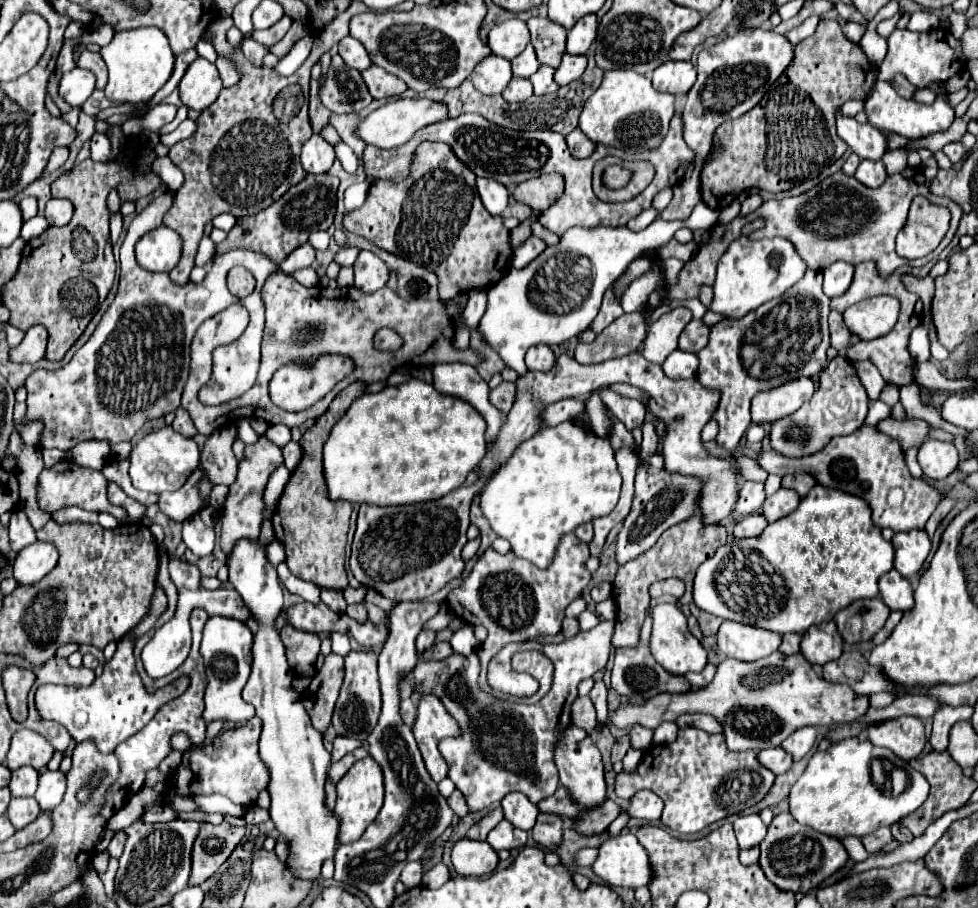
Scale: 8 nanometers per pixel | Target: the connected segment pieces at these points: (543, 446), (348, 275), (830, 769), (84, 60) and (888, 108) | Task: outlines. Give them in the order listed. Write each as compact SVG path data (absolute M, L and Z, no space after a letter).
M566 421L558 427L540 429L530 441L522 443L512 455L512 461L500 467L500 471L492 475L492 481L486 483L480 495L480 507L492 529L512 543L512 551L518 557L524 557L544 569L552 563L552 555L556 551L556 543L560 541L560 535L572 533L578 525L596 517L604 517L612 511L612 507L616 507L620 483L622 477L618 473L614 449L610 447L608 439L600 439L592 431L586 431L572 421Z
M342 267L336 281L338 281L338 287L352 287L354 285L354 269L352 267Z
M846 737L838 743L832 743L828 751L814 753L806 771L790 791L790 813L794 819L820 833L844 839L848 835L870 835L878 827L892 825L914 813L928 797L928 781L921 773L912 771L908 789L898 797L888 797L872 783L870 777L870 765L878 757L880 747L858 737Z
M82 51L80 59L76 61L80 67L90 69L96 75L96 89L104 89L106 87L106 79L108 79L108 71L106 71L106 63L102 59L100 53L92 53L92 51Z
M876 81L876 85L872 87L872 93L870 93L870 99L866 99L866 107L864 111L868 113L868 121L876 127L882 127L890 133L896 133L896 135L902 135L906 139L922 139L926 135L932 135L932 133L938 133L938 131L946 131L956 113L954 113L954 107L948 103L948 93L940 93L936 97L936 101L932 105L922 105L922 103L916 103L912 99L902 99L890 83L884 83L884 81Z

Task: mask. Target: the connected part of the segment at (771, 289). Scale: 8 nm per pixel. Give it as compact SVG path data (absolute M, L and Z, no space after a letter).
M740 237L734 243L730 243L730 247L718 263L714 299L708 311L740 319L748 311L754 311L756 307L764 305L766 301L780 297L784 291L788 291L796 281L804 277L804 271L806 267L800 255L796 255L796 249L792 247L792 243L786 243L786 239L774 237L764 241L748 241L746 237Z

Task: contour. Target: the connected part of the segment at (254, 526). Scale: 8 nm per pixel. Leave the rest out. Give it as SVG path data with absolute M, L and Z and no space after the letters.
M264 435L252 443L246 445L246 453L244 459L238 465L238 477L236 481L230 485L230 495L226 499L226 505L222 509L222 537L220 537L220 545L222 551L228 555L228 551L234 547L234 543L242 537L248 539L258 539L260 529L262 529L262 521L264 521L264 489L266 483L270 479L270 475L276 471L276 467L280 467L284 463L282 459L282 449L278 445L274 445L270 439L266 439Z

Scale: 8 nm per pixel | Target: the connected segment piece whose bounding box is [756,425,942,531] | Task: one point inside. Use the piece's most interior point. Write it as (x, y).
(868, 463)

